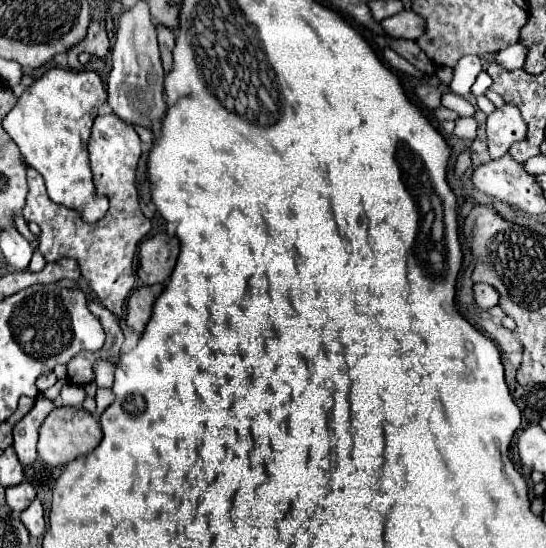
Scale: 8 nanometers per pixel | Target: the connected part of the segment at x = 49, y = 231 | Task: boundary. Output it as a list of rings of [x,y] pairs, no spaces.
[[[115,113],[99,115],[95,119],[89,139],[93,183],[97,195],[103,191],[103,195],[109,199],[109,211],[97,223],[85,223],[75,209],[53,203],[45,191],[41,175],[33,167],[27,167],[29,193],[23,207],[23,219],[35,221],[39,225],[39,251],[43,253],[45,261],[59,261],[63,257],[75,259],[81,267],[81,275],[91,283],[91,289],[99,297],[99,303],[103,303],[117,317],[123,317],[123,303],[135,287],[133,257],[137,243],[151,231],[151,221],[143,215],[137,201],[135,169],[139,157],[141,141],[131,125],[125,125],[125,121],[121,121]]]

